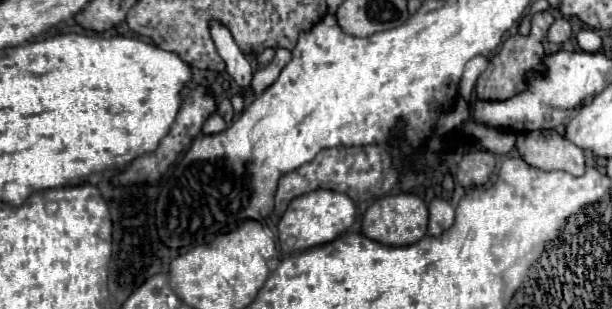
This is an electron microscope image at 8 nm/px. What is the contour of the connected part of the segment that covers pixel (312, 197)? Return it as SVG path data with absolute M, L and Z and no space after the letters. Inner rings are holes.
M312 190L308 194L302 194L290 202L284 216L278 222L278 238L284 252L296 252L296 250L308 250L318 244L332 242L338 234L348 230L354 224L356 208L354 202L340 192L332 190Z

